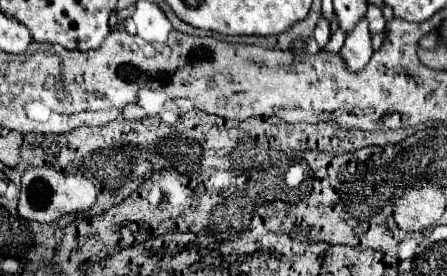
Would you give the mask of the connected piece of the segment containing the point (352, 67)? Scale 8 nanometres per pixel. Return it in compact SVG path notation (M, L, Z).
M365 19L361 23L357 23L357 27L345 39L345 45L341 47L339 55L341 55L347 71L361 71L369 63L373 49L371 49L371 35L369 35Z

